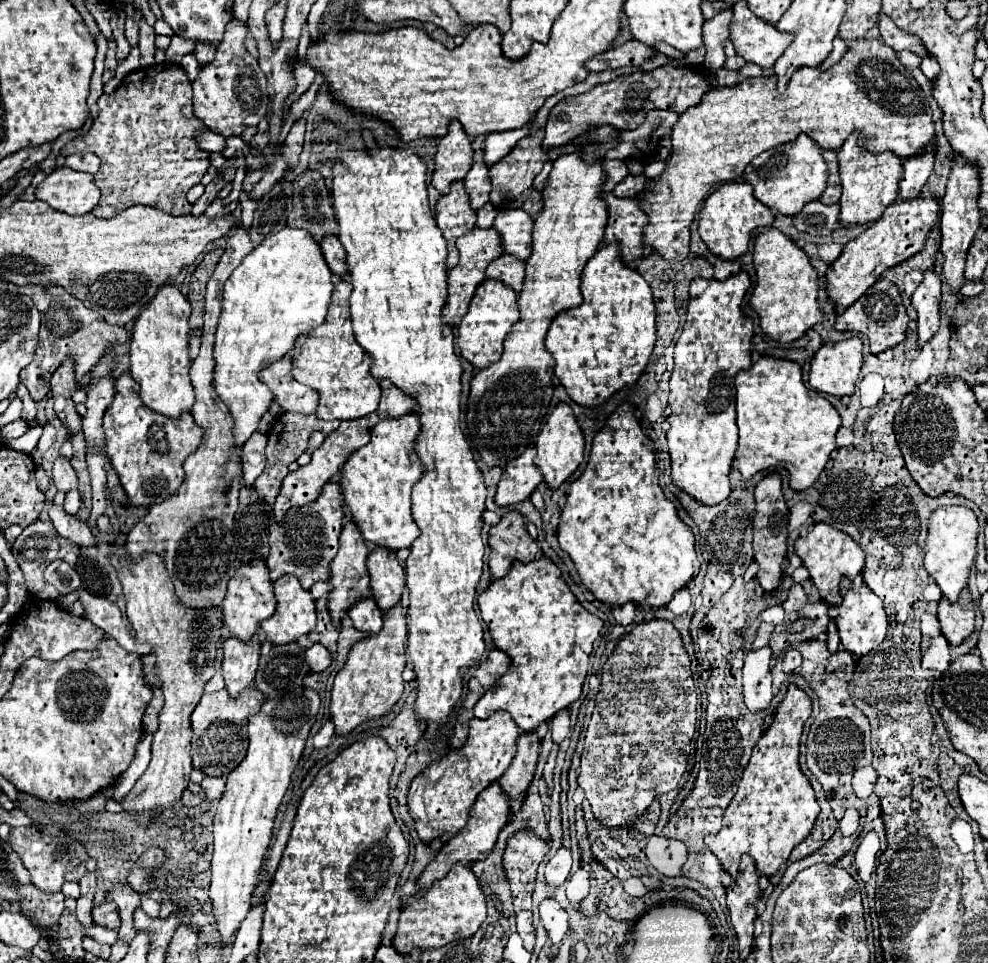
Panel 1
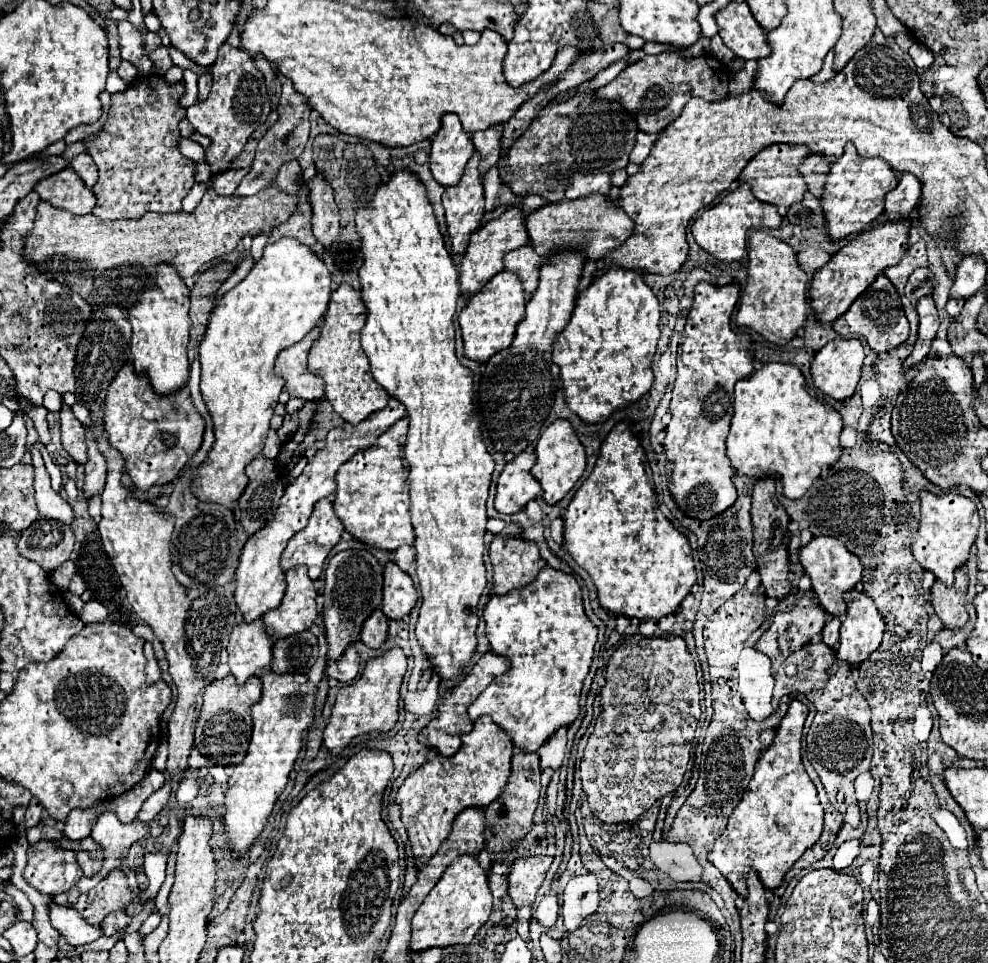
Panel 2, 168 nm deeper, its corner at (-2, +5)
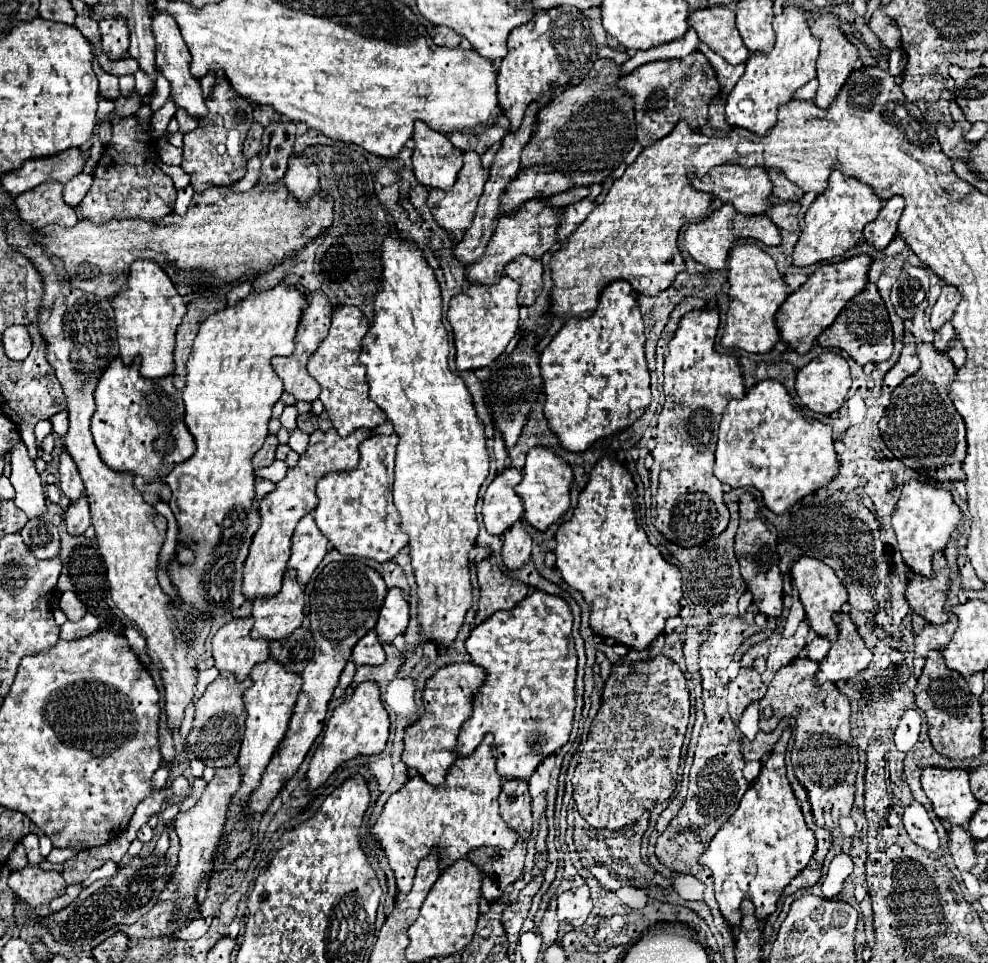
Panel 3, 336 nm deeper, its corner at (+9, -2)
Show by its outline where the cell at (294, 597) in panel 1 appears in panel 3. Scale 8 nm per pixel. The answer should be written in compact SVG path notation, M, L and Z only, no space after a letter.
M286 570L282 590L268 600L256 600L252 610L254 626L250 636L264 640L284 640L302 626L304 590L296 582L296 572Z

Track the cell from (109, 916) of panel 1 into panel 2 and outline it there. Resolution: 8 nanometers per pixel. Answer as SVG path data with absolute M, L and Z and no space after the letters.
M119 911L119 913L107 915L105 921L103 921L103 925L101 925L101 929L103 929L103 935L111 937L115 933L123 933L129 927L129 923L131 923L131 917L127 913Z

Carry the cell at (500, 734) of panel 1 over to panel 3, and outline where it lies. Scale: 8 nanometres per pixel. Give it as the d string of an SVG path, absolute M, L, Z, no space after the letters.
M486 734L470 756L458 756L454 760L444 784L432 786L424 782L424 778L414 776L386 800L372 834L386 852L402 894L408 894L412 888L416 866L432 846L440 848L440 868L448 868L458 858L464 858L472 848L498 846L508 850L516 844L518 834L506 826L498 812L500 788L502 778L496 772L494 740L492 734Z

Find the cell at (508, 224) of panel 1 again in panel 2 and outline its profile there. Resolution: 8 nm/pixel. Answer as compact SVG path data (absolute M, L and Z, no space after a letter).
M599 193L575 201L563 199L559 203L549 203L527 215L531 247L539 251L541 257L551 257L557 251L573 249L583 251L587 259L601 259L601 255L607 255L631 237L633 225L635 223L627 217L627 213L621 211L621 207L617 207L613 201L607 201L607 197Z

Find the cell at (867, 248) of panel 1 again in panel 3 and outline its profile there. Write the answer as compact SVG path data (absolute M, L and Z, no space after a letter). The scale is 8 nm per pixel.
M858 254L852 258L846 258L838 264L822 264L816 268L814 274L808 276L806 284L802 284L796 292L792 292L786 302L780 306L776 314L780 338L790 344L792 350L804 354L814 344L816 338L822 334L824 328L828 328L840 310L846 306L850 298L854 298L860 290L864 290L868 282L868 270L870 270L872 258L868 254Z

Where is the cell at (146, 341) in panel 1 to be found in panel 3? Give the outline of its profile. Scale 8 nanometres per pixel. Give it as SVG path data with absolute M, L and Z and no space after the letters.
M136 260L130 268L130 280L124 290L112 300L116 314L116 330L120 344L120 358L132 364L142 356L140 374L148 380L170 376L174 370L174 338L176 328L186 314L186 304L164 270L152 260Z

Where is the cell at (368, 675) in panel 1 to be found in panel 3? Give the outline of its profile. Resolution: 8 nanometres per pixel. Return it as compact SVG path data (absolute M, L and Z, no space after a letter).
M362 682L354 690L352 698L334 708L328 726L324 730L322 742L314 752L310 766L308 766L308 788L314 790L328 780L328 776L346 760L360 756L360 754L380 754L388 740L388 712L380 700L380 688L376 682Z

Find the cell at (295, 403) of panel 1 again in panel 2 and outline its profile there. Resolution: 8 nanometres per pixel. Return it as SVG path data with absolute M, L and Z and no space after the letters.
M317 325L311 333L307 333L305 339L299 341L297 345L283 349L277 357L275 373L287 381L285 389L289 391L291 397L319 401L325 393L325 381L307 369L307 355L311 345L319 339L319 329L321 325Z

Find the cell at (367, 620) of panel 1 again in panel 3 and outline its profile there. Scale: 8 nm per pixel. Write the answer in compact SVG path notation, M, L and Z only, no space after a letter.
M370 630L352 650L352 660L360 666L360 664L370 664L370 666L378 666L384 662L384 650L382 644L378 642L378 636L374 630Z

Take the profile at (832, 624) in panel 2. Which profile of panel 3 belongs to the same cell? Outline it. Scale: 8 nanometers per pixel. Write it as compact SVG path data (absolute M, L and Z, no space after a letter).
M814 636L814 640L806 646L806 650L808 650L808 658L820 662L830 650L830 640L826 640L824 636Z

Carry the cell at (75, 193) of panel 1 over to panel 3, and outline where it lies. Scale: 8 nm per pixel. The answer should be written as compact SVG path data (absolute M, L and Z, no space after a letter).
M44 182L24 194L18 196L18 204L14 202L14 206L18 206L18 216L24 222L30 222L36 228L44 228L48 224L60 224L60 226L74 226L78 222L76 212L72 206L68 206L62 198L62 184L60 182Z

